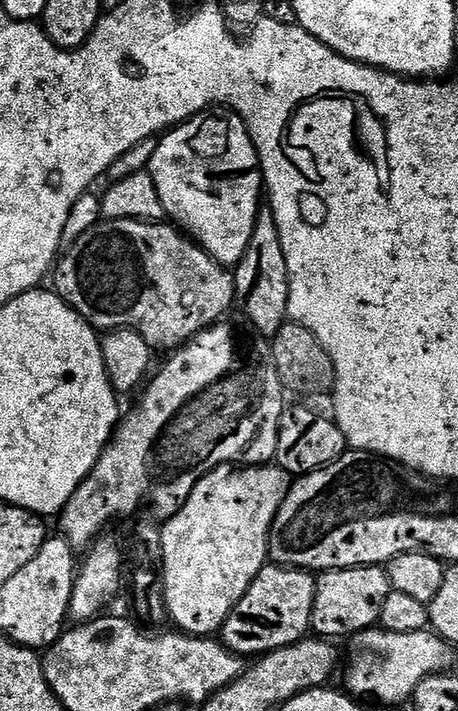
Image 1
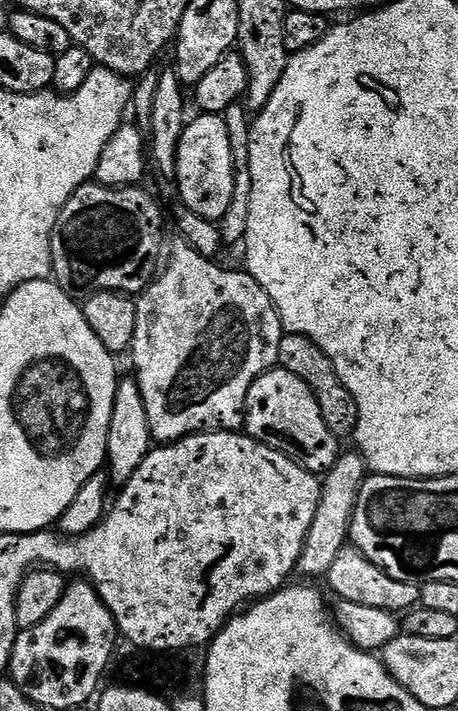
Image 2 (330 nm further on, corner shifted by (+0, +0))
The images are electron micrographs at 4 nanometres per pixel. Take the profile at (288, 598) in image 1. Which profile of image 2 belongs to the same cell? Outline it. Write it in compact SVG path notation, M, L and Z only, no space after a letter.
M341 451L334 466L323 477L318 514L314 514L314 522L310 522L310 534L306 534L302 554L296 563L296 572L299 575L327 577L331 564L338 559L338 553L349 547L354 506L360 488L370 472L359 451L351 451Z

